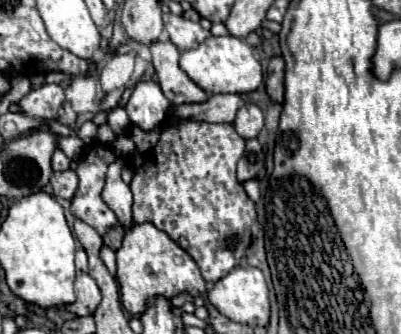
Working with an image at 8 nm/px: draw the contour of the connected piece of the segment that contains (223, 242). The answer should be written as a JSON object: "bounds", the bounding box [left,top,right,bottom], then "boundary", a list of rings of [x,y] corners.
{"bounds":[130,119,256,285],"boundary":[[[170,119],[154,131],[142,131],[138,127],[130,129],[130,137],[138,145],[132,155],[134,179],[130,189],[134,193],[134,213],[136,223],[150,221],[158,229],[166,231],[182,249],[186,249],[192,259],[198,263],[202,277],[208,285],[216,283],[220,277],[228,275],[234,267],[240,265],[244,253],[250,247],[252,225],[256,223],[256,209],[244,187],[236,179],[236,163],[244,153],[246,141],[236,133],[232,123],[198,123],[198,121],[180,121],[174,125]]]}

